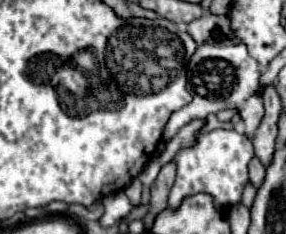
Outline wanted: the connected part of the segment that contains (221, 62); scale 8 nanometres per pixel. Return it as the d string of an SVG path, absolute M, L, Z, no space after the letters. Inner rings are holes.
M205 42L197 46L187 66L187 88L193 100L171 116L169 124L165 126L163 140L165 142L171 140L179 132L179 128L185 126L189 120L207 118L207 114L211 112L219 112L233 106L239 108L241 120L245 124L245 134L251 138L263 116L263 104L261 104L261 96L257 96L257 84L259 84L259 64L249 56L245 44L217 46Z

